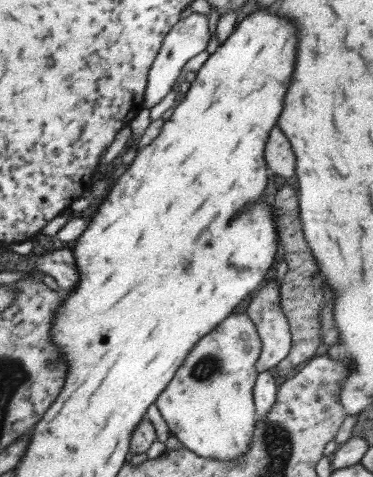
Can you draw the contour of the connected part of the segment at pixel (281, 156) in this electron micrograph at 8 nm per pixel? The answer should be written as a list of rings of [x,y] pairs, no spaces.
[[[277,125],[267,135],[263,157],[266,167],[271,169],[274,175],[292,181],[295,169],[294,150]]]

